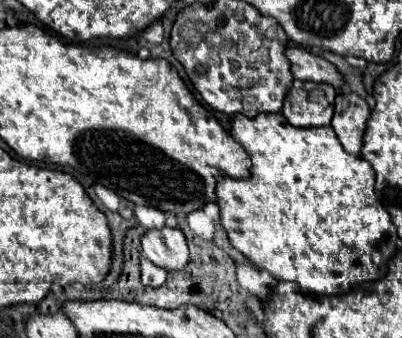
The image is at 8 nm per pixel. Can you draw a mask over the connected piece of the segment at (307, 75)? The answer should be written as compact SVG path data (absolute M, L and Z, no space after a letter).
M288 47L284 55L290 61L294 79L300 79L300 81L322 81L322 83L330 83L332 87L342 87L344 85L342 75L326 59L310 53L310 51L304 51L300 47L292 47L292 49Z

